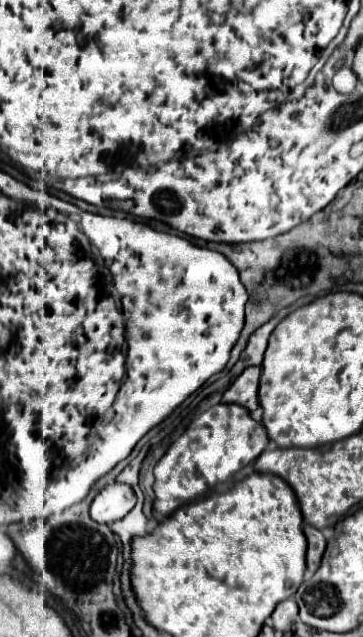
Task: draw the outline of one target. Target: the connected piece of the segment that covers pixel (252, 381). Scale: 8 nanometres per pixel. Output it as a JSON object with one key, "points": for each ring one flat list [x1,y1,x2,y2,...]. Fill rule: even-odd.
{"points":[[251,366,247,368,231,386,229,390,223,394,225,404,239,404,247,410,257,410,259,406,259,398,257,398,257,390,259,390,259,376,261,376,261,368,259,366]]}

